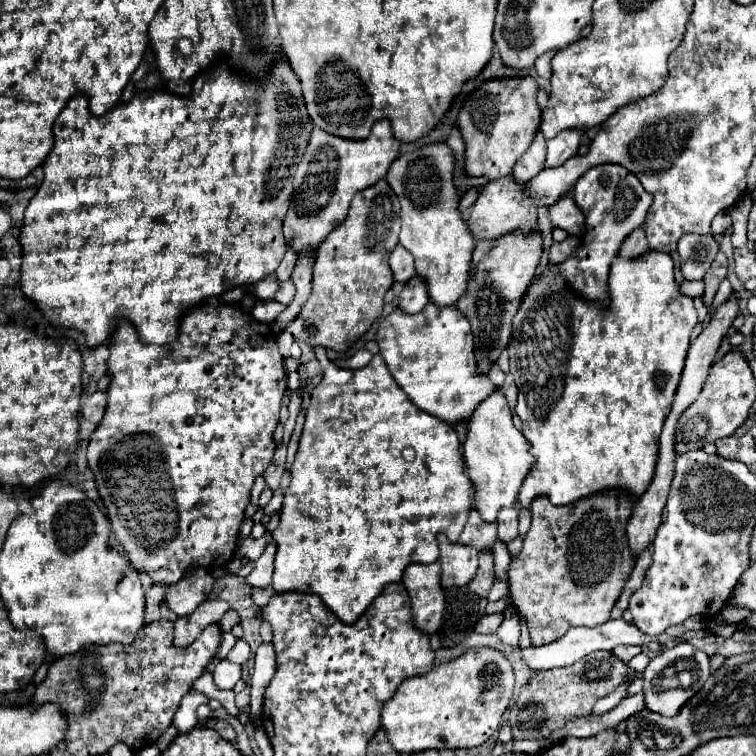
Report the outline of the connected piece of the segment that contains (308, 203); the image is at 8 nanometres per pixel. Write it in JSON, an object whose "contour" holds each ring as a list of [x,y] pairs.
{"contour":[[[377,120],[365,140],[347,140],[321,128],[313,128],[307,152],[295,172],[295,190],[289,212],[283,220],[287,242],[299,254],[303,248],[317,246],[341,220],[345,220],[355,192],[385,178],[391,162],[399,156],[399,140],[391,132],[389,120]]]}

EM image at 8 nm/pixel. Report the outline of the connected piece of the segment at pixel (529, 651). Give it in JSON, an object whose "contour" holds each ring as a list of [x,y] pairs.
{"contour":[[[619,618],[619,620],[607,620],[605,624],[599,624],[593,628],[571,628],[571,632],[567,632],[565,636],[561,636],[559,640],[547,644],[547,646],[523,648],[521,656],[533,670],[551,670],[551,668],[575,664],[577,660],[585,658],[587,654],[591,654],[595,650],[613,650],[615,646],[621,646],[621,644],[639,644],[641,646],[641,644],[647,644],[647,638],[635,624],[629,624],[623,618]]]}

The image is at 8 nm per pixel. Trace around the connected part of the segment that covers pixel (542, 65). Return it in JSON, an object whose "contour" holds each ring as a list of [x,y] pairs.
{"contour":[[[545,52],[543,56],[537,58],[535,68],[541,78],[551,78],[551,58],[553,58],[553,52]]]}

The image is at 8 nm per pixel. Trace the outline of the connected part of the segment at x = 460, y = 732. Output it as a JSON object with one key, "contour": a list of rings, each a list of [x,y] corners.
{"contour":[[[469,648],[459,658],[451,658],[435,666],[431,672],[421,676],[411,676],[401,682],[391,702],[385,704],[381,712],[381,724],[389,736],[393,748],[401,754],[421,752],[421,750],[441,750],[441,748],[473,748],[487,742],[501,726],[503,712],[509,708],[515,688],[515,672],[507,656],[493,648]]]}

